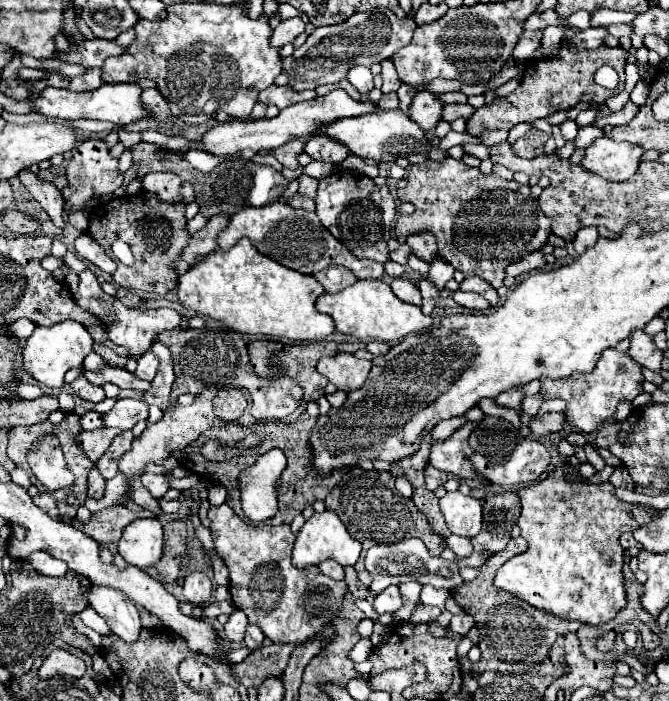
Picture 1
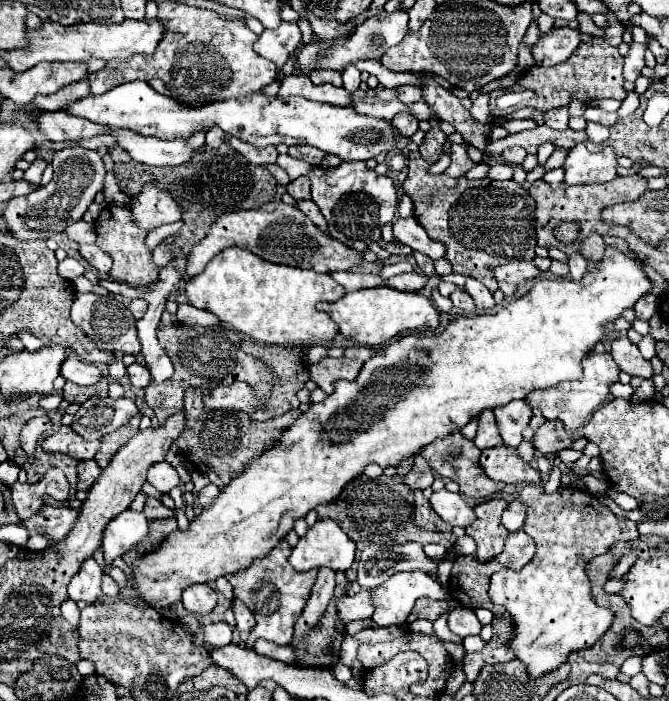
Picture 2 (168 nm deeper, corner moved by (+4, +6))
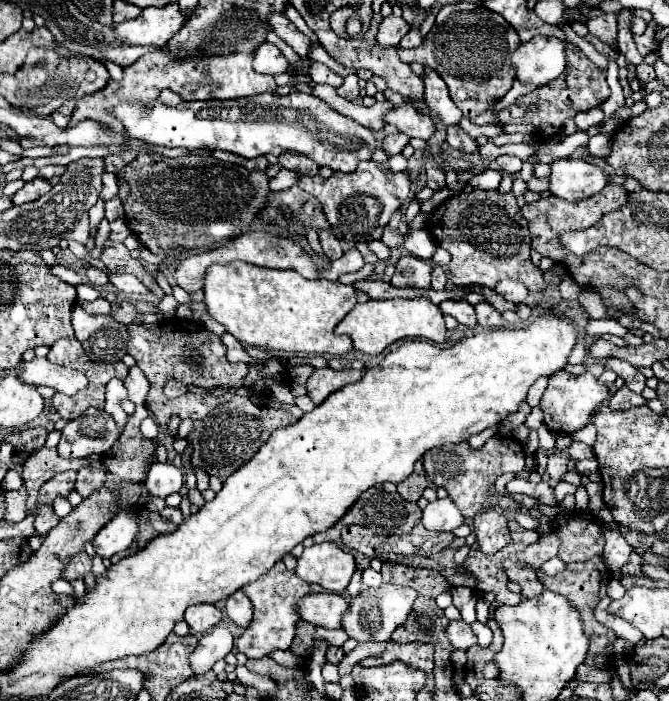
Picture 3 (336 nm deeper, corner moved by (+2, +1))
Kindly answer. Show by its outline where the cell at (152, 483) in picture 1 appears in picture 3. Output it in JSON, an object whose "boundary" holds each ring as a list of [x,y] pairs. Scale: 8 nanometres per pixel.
{"boundary":[[[154,462],[148,470],[144,484],[152,496],[166,498],[168,494],[180,492],[180,488],[184,484],[184,472],[172,464],[168,464],[168,462],[166,464]]]}

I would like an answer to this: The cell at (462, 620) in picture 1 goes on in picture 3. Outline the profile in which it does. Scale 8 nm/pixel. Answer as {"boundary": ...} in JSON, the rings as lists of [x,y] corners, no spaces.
{"boundary":[[[452,620],[446,628],[446,636],[454,648],[468,650],[470,646],[476,644],[476,634],[472,632],[470,624],[466,624],[464,620]]]}

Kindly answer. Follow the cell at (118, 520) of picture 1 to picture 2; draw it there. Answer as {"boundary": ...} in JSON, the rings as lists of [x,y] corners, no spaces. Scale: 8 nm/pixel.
{"boundary":[[[44,505],[40,507],[40,513],[36,513],[36,517],[20,521],[20,525],[24,525],[30,531],[30,535],[40,533],[44,537],[52,537],[54,541],[62,541],[76,523],[76,517],[78,509],[70,509],[66,505],[62,507]]]}

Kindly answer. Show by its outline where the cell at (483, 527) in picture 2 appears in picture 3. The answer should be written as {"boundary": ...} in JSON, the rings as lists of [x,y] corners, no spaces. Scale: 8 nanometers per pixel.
{"boundary":[[[486,510],[474,516],[472,532],[476,536],[476,544],[484,554],[496,554],[510,542],[508,520],[500,510]]]}

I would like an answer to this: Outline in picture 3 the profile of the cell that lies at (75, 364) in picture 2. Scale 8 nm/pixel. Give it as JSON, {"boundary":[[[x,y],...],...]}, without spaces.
{"boundary":[[[34,358],[26,362],[24,368],[18,372],[24,382],[34,382],[42,386],[50,386],[64,394],[76,394],[88,386],[86,376],[74,368],[52,364],[48,358]]]}

